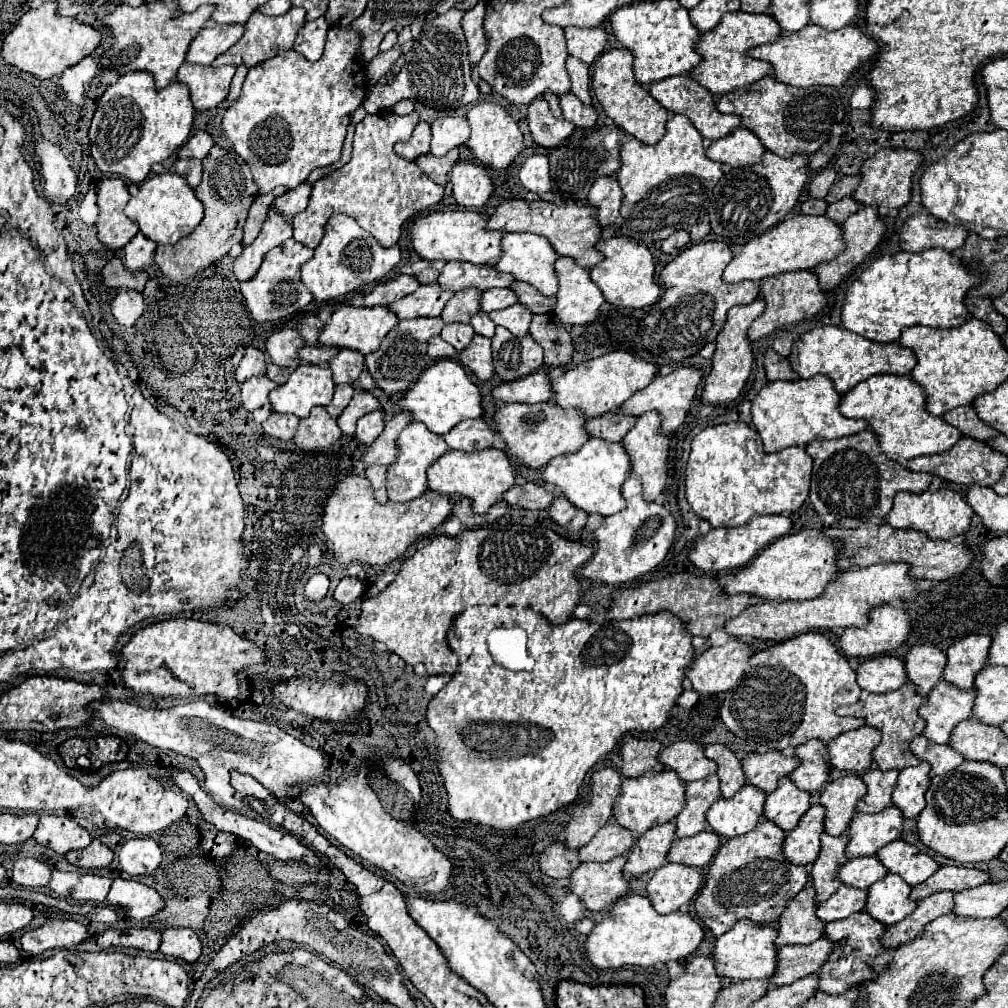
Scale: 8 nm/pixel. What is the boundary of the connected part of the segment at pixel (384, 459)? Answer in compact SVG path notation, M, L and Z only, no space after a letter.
M406 412L396 414L396 416L386 424L384 432L380 434L380 438L376 438L376 442L372 442L372 444L364 450L364 454L362 454L360 460L362 460L366 466L372 466L372 464L388 466L390 462L394 462L394 458L396 458L396 446L394 446L394 442L396 442L396 438L398 438L398 434L402 432L402 428L404 428L406 424L410 424L410 422L412 422L412 420L410 420L410 416L408 416Z

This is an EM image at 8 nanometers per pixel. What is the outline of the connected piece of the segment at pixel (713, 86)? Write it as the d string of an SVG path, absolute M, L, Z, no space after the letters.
M742 10L724 14L716 28L700 36L696 52L702 56L702 60L696 68L690 70L690 78L694 78L700 86L704 86L716 96L724 96L736 88L746 88L752 82L758 82L760 78L768 76L770 72L768 62L748 58L746 50L766 42L774 42L778 38L780 38L780 26L776 24L776 20L770 18L770 14L746 14Z

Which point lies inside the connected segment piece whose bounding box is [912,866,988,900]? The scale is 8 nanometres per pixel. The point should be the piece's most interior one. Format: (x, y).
(955, 878)

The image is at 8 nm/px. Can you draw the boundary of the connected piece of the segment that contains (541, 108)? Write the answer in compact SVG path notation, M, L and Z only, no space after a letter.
M536 98L528 106L526 120L528 120L528 128L532 132L534 142L544 148L558 146L562 140L566 140L574 132L572 122L552 116L552 112L548 110L548 102L544 98Z

